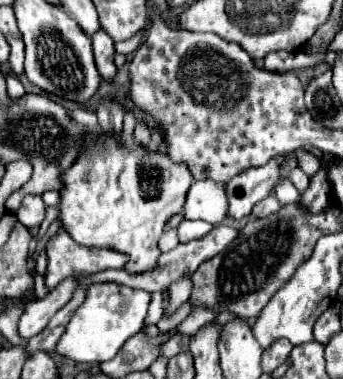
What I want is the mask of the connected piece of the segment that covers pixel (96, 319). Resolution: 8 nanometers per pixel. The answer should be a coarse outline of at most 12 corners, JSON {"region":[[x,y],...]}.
{"region":[[90,285],[56,353],[112,359],[144,327],[150,293]]}

